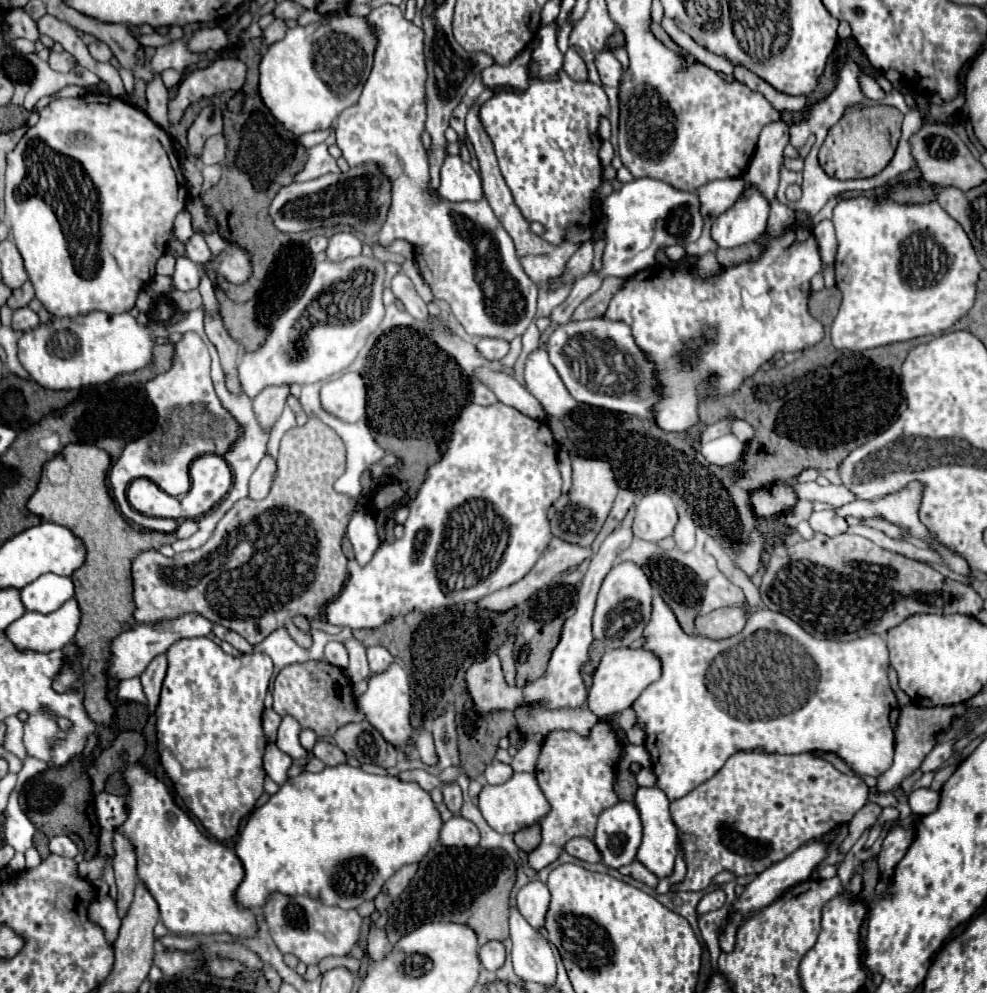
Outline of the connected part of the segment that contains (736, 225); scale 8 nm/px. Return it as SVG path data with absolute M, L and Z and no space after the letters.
M748 186L746 198L738 200L730 210L720 214L712 224L712 240L720 248L736 248L752 242L764 232L768 218L768 202Z

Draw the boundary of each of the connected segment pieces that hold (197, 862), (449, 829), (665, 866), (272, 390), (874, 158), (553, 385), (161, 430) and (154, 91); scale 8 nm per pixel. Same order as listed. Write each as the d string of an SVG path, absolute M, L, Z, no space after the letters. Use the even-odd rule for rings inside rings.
M132 766L124 772L124 780L130 784L128 808L130 816L120 826L120 830L130 838L138 856L138 878L146 884L150 894L156 898L160 906L160 918L164 926L174 934L222 934L228 932L240 940L254 938L258 934L258 920L252 908L242 908L236 902L238 884L244 880L244 866L236 852L220 842L210 840L206 834L198 830L198 826L188 818L184 810L180 810L166 786L148 774L142 766Z
M452 816L442 826L442 832L440 832L440 844L444 844L444 846L474 848L474 846L478 846L478 840L480 840L478 828L462 816Z
M652 786L652 788L638 788L636 796L634 796L634 804L640 812L640 818L642 818L642 826L644 826L644 836L642 836L642 844L638 848L638 854L636 858L650 870L654 872L658 878L666 878L672 874L674 870L674 860L676 860L676 854L678 854L678 830L670 818L670 812L668 812L668 798L666 794Z
M270 386L264 388L256 398L254 398L254 412L258 416L258 422L264 428L272 428L282 414L286 406L286 398L290 396L290 386Z
M852 106L846 110L842 120L834 124L820 148L818 162L822 170L838 180L870 178L886 168L896 152L902 112L894 106Z
M542 348L528 354L524 364L524 384L550 416L562 418L576 408L576 400L562 384L556 368L548 360L548 352Z
M186 332L182 336L182 340L174 346L170 370L148 380L144 388L156 410L156 426L146 436L128 442L122 454L112 462L108 470L110 496L114 498L120 514L138 526L156 532L176 532L174 520L138 518L138 512L134 512L126 500L126 488L136 478L148 478L171 496L185 494L190 489L190 464L204 454L224 456L242 436L242 424L238 424L238 420L222 408L222 402L214 392L210 380L210 354L196 332Z
M154 76L154 80L150 82L145 94L146 98L148 98L146 114L150 116L150 120L154 120L154 124L158 124L160 128L168 130L170 128L170 120L168 120L168 90L162 84L160 76Z

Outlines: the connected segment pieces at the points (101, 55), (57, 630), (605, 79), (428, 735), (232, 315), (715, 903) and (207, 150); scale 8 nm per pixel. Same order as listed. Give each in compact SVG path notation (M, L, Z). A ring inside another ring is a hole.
M92 42L92 44L88 46L88 50L90 50L90 56L92 56L94 60L98 60L98 62L110 62L110 56L106 56L106 44L102 44L102 42Z
M74 598L62 604L56 612L38 614L26 612L4 632L18 652L52 652L66 648L72 642L80 622L80 610Z
M604 50L596 56L596 68L604 86L618 86L622 80L622 66L610 50Z
M420 730L416 736L416 752L420 756L420 760L424 764L438 764L438 754L434 748L434 740L432 740L432 732L430 730Z
M220 288L216 290L216 298L220 302L220 316L224 320L228 334L236 342L240 342L246 352L258 350L266 340L266 328L260 326L254 318L256 302L254 300L244 302L244 304L232 302L226 298L226 294Z
M714 890L714 892L710 892L710 894L706 894L702 900L700 900L700 904L698 904L698 908L696 908L696 916L702 916L702 914L706 914L708 910L716 910L723 906L726 900L726 895L722 890Z
M210 136L204 144L202 162L204 164L220 164L224 160L224 152L226 152L224 138L222 136Z

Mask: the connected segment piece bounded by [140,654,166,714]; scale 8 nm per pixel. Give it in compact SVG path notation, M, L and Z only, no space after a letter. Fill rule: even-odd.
M160 654L160 656L156 656L148 664L148 668L140 676L144 694L148 698L148 714L154 714L156 708L158 708L158 700L160 700L160 690L162 690L164 676L166 676L166 656Z

